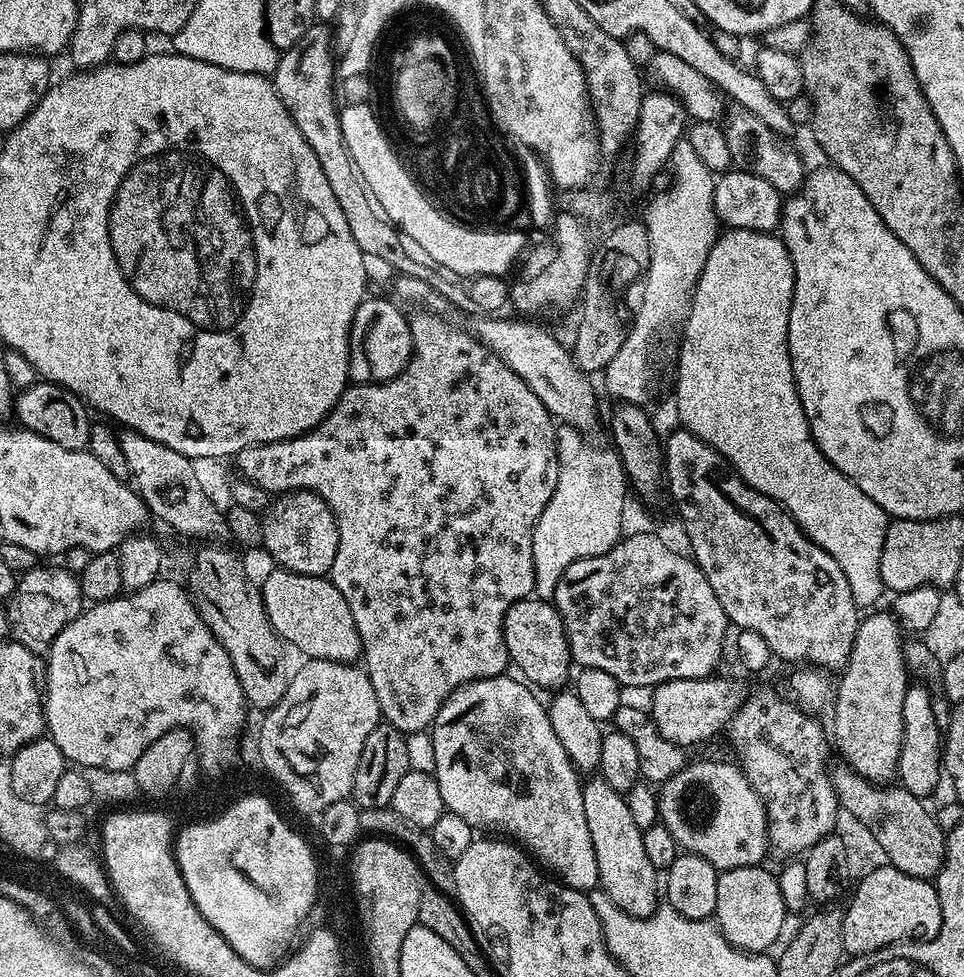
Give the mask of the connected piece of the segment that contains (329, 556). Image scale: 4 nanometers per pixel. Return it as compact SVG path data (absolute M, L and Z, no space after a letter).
M286 492L277 495L262 516L263 551L268 551L279 567L311 576L328 576L336 565L338 526L330 506L313 492Z

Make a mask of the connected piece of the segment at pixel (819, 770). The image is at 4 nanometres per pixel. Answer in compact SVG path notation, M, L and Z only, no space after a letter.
M760 688L756 696L749 695L743 706L732 715L726 736L732 739L733 746L737 748L735 759L740 771L744 773L750 786L754 786L758 798L764 804L768 815L768 843L771 855L796 858L807 853L808 849L813 848L822 838L833 835L836 812L839 813L841 807L832 785L830 763L828 764L830 736L825 725L823 728L816 721L819 719L815 715L805 712L799 704L785 696L779 696L772 688Z

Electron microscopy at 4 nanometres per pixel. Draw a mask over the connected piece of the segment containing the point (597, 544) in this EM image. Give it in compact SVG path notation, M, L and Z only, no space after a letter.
M568 425L559 427L556 431L556 449L558 450L558 484L546 509L539 516L532 531L532 549L534 550L535 586L534 594L537 599L553 601L554 590L558 578L574 562L584 557L594 557L605 553L621 539L620 513L622 504L628 495L627 476L624 473L620 458L615 451L608 450L604 460L599 460L595 450L582 443L583 436L579 429Z

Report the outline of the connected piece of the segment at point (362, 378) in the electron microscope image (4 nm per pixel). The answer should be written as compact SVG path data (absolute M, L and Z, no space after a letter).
M370 296L360 303L355 311L348 351L348 374L353 383L378 384L392 380L412 357L409 317L404 316L395 301L392 302Z

